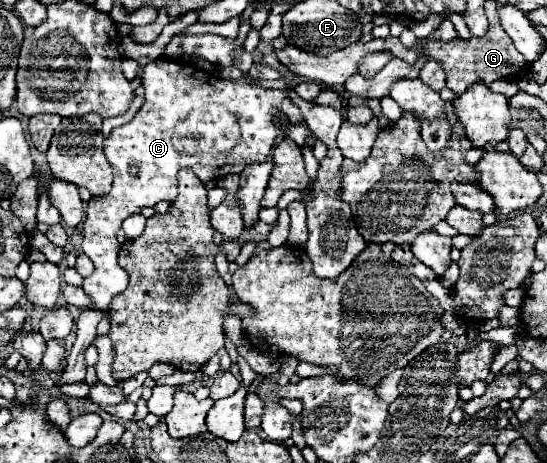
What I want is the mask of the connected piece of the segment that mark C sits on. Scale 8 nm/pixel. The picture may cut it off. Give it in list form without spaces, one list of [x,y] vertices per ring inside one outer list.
[[[157,59],[145,65],[143,87],[145,87],[147,103],[141,107],[141,111],[133,117],[131,123],[113,129],[103,143],[105,157],[113,167],[113,175],[115,175],[113,189],[109,195],[91,199],[87,203],[87,217],[83,223],[83,235],[85,235],[83,253],[93,261],[95,271],[83,279],[83,291],[91,299],[91,309],[107,313],[111,299],[123,293],[129,285],[129,275],[117,263],[117,253],[121,249],[121,243],[115,239],[115,231],[129,215],[139,213],[143,207],[153,207],[159,201],[173,201],[173,197],[177,197],[179,169],[189,167],[203,183],[209,183],[225,175],[235,175],[235,173],[239,175],[247,165],[267,161],[281,133],[281,129],[275,125],[273,115],[277,111],[297,109],[297,105],[289,99],[285,91],[263,89],[261,85],[253,87],[251,83],[255,83],[255,79],[249,73],[243,73],[241,79],[237,81],[217,79],[215,83],[211,75],[195,69],[193,65],[175,63],[169,59]]]

